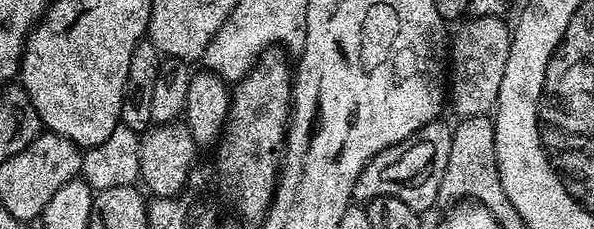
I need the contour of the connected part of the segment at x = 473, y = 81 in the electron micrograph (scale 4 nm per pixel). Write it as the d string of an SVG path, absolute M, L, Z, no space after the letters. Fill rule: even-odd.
M473 17L461 26L463 29L455 37L453 34L448 45L448 101L454 104L458 117L462 119L487 116L497 106L500 83L504 83L504 67L508 67L512 36L511 26L506 26L498 17Z

